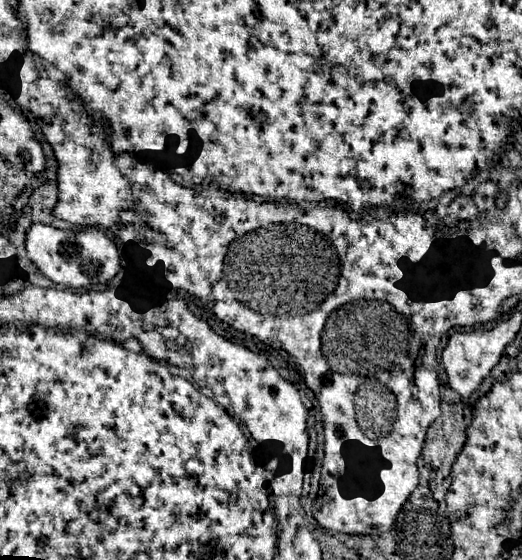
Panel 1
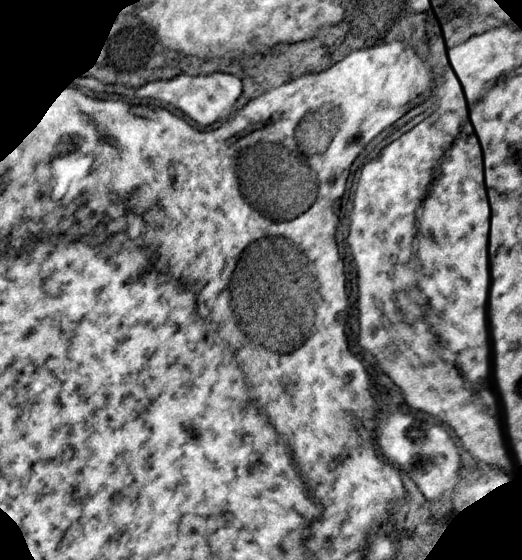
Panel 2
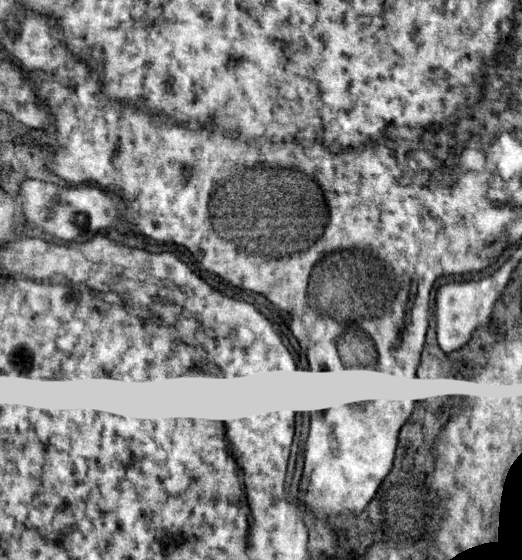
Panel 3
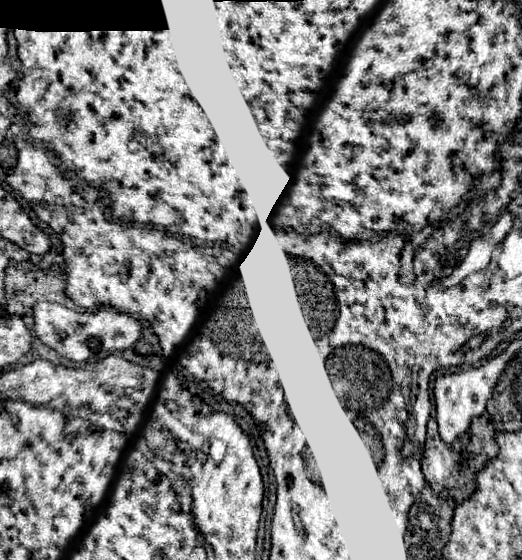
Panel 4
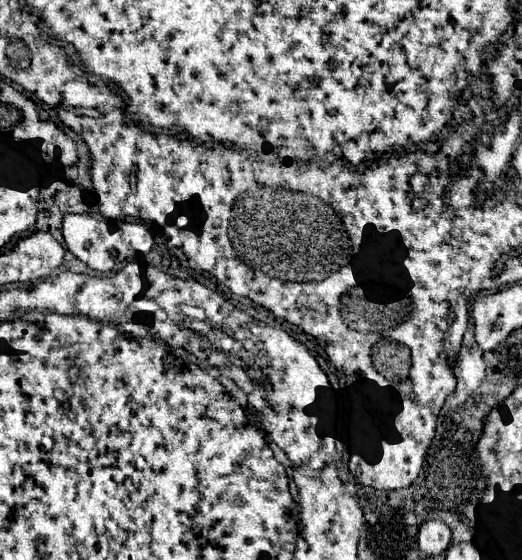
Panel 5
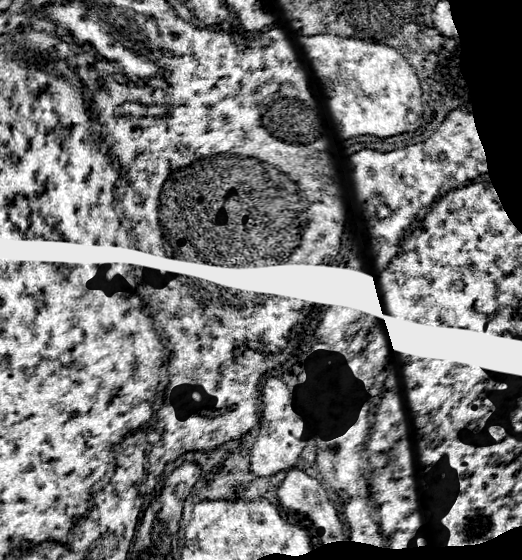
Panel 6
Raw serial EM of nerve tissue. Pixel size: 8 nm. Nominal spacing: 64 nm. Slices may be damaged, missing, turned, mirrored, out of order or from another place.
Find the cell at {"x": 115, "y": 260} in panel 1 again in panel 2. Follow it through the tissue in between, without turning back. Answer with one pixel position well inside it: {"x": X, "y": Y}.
{"x": 426, "y": 452}

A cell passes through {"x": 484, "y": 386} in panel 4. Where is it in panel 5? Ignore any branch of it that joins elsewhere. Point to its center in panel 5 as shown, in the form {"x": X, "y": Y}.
{"x": 498, "y": 315}

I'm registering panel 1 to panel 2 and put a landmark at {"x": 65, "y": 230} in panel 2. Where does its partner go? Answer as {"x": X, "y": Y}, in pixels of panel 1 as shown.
{"x": 490, "y": 167}

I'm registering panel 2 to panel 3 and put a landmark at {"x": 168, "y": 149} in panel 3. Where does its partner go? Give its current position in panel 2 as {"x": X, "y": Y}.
{"x": 294, "y": 421}

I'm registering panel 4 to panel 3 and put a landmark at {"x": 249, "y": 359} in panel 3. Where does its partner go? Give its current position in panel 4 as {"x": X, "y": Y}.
{"x": 219, "y": 473}

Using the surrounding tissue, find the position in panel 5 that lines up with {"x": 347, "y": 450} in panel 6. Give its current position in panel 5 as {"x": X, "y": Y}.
{"x": 76, "y": 302}

